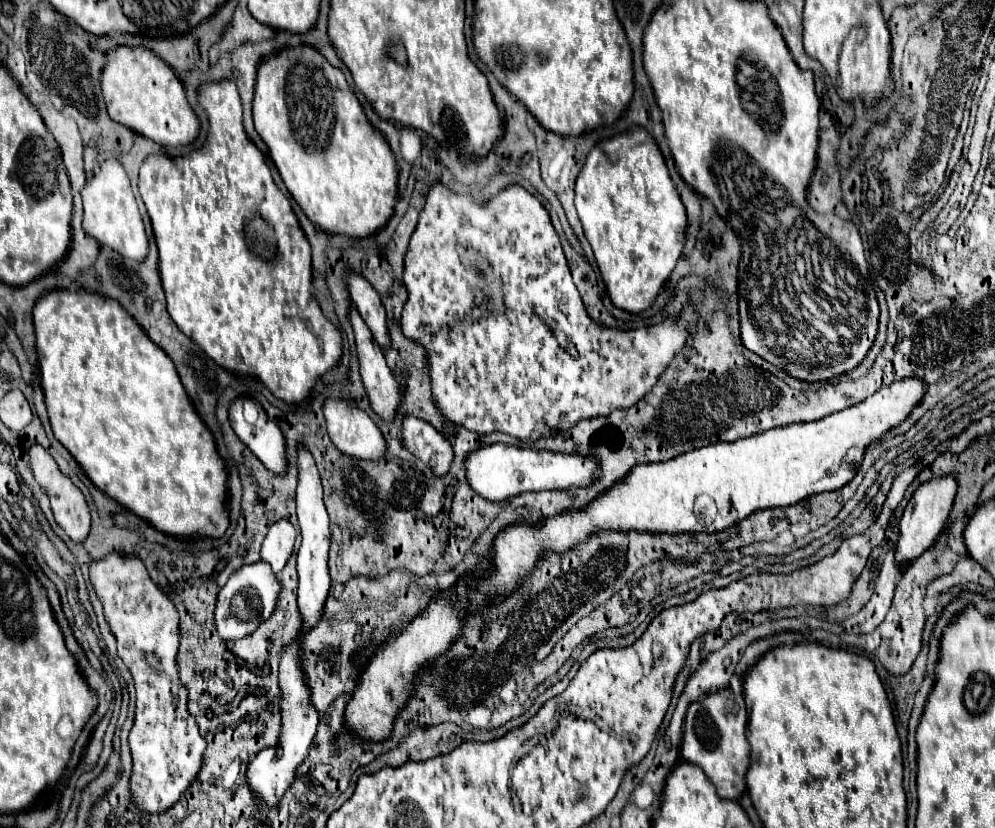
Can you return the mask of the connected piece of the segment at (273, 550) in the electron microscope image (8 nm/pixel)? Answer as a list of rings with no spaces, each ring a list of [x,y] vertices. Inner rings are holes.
[[[278,520],[262,544],[262,560],[272,566],[272,572],[278,574],[286,566],[292,550],[294,550],[296,530],[288,520]]]

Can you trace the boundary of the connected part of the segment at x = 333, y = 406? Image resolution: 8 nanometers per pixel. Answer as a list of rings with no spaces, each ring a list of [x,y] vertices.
[[[328,398],[324,402],[324,418],[326,418],[330,440],[334,442],[334,446],[338,450],[342,450],[342,454],[350,454],[350,456],[362,458],[362,460],[378,460],[386,452],[386,442],[382,438],[382,432],[356,402]]]

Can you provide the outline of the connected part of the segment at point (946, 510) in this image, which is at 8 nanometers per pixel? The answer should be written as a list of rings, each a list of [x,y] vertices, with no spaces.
[[[952,474],[932,478],[916,488],[900,520],[900,540],[896,544],[898,562],[912,562],[914,558],[918,558],[918,554],[922,554],[926,548],[930,548],[936,542],[950,516],[956,492],[958,492],[958,480]]]

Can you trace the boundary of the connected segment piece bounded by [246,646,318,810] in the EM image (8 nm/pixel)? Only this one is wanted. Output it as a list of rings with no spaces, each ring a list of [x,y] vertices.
[[[290,646],[284,648],[280,656],[280,690],[282,690],[282,736],[278,748],[264,748],[250,762],[246,770],[246,784],[258,808],[278,808],[282,796],[292,788],[296,780],[298,766],[308,758],[310,748],[314,746],[314,734],[318,730],[318,712],[310,704],[310,696],[304,684],[304,674],[298,666],[298,652]]]

